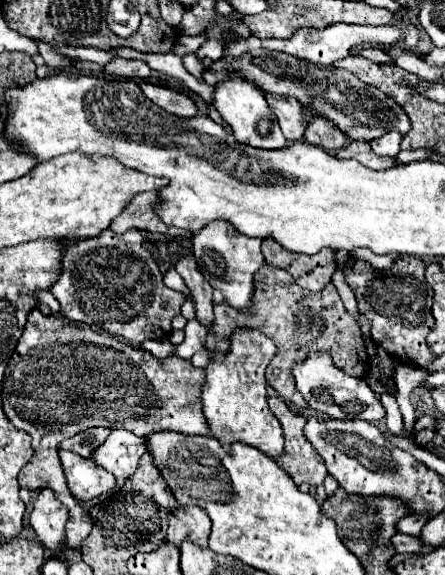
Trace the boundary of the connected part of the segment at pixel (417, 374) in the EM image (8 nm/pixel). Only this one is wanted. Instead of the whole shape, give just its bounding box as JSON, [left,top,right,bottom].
[395,364,427,438]

